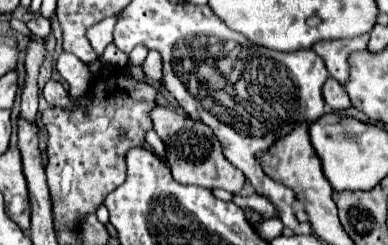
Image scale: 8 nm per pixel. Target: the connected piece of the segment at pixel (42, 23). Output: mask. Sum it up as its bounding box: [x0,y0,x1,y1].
[26,16,52,39]

